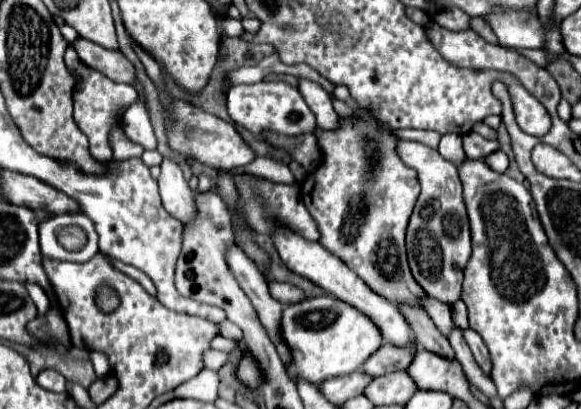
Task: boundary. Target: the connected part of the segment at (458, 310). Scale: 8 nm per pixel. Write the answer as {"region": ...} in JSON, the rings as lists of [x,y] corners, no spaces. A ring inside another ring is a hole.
{"region":[[[459,300],[459,302],[455,302],[455,304],[451,306],[451,316],[453,316],[453,322],[455,322],[459,328],[467,328],[467,326],[469,326],[469,324],[467,324],[467,306],[465,306],[463,300]]]}

